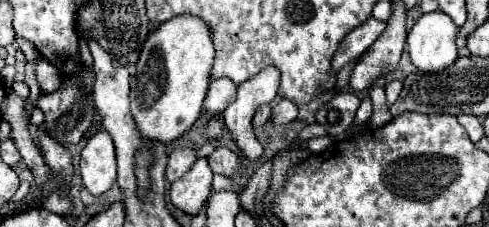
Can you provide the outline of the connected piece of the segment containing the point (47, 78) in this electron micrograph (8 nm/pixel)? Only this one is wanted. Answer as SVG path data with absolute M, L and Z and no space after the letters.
M40 60L36 66L36 76L40 82L42 92L54 92L62 84L62 76L54 64L46 64L46 60Z

